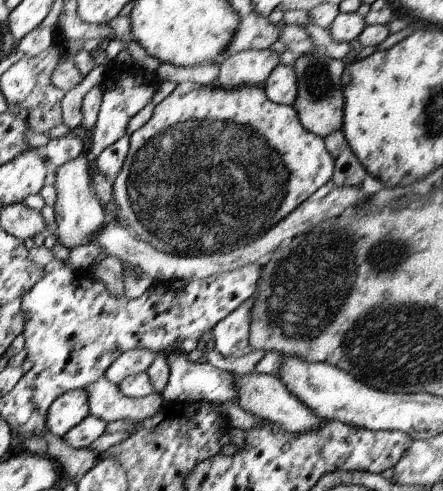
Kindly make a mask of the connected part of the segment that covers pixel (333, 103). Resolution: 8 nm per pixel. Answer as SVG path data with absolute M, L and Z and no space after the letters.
M316 49L312 53L300 55L293 68L298 74L298 95L294 109L298 110L298 119L303 128L322 138L343 127L343 86L342 75L346 65L340 60L328 58L324 52Z

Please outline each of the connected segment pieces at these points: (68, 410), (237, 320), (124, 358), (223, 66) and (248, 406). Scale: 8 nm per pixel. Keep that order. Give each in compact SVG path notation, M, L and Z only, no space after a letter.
M77 389L66 392L51 405L50 414L47 416L47 430L63 438L89 414L89 403L85 390Z
M254 296L246 300L235 312L222 320L213 330L216 352L224 357L243 357L252 351L250 347L251 312Z
M138 349L124 352L115 361L103 377L113 384L120 385L128 376L144 373L155 360L155 353L150 350Z
M270 49L248 50L224 59L219 64L215 84L232 89L241 85L264 86L271 71L278 66L279 54Z
M254 372L238 376L235 374L235 387L237 388L237 402L240 407L248 412L263 418L264 421L282 426L288 433L306 433L307 431L321 430L324 419L319 418L310 408L303 404L278 377Z

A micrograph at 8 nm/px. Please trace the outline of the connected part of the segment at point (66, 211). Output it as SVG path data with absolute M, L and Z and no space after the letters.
M82 152L77 158L68 160L58 167L55 173L54 188L57 191L57 196L54 211L58 225L58 243L69 250L75 246L90 243L96 232L99 232L105 224L104 206L94 194L92 175L93 160L90 158L90 152Z

